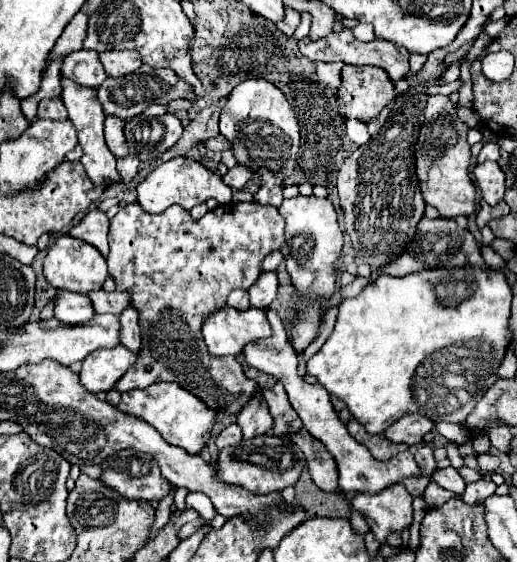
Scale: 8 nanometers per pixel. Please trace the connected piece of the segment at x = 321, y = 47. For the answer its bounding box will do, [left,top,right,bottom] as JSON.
[299,28,409,82]

